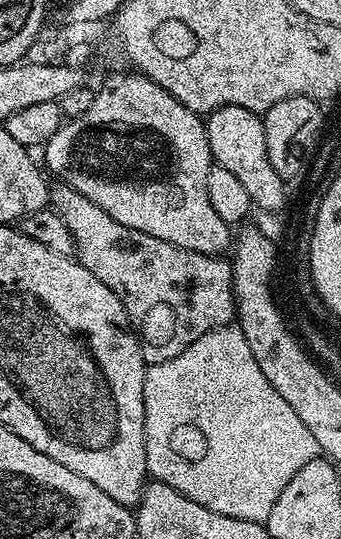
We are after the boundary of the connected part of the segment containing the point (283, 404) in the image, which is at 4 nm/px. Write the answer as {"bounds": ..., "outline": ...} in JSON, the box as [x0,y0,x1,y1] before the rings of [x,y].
{"bounds":[143,325,320,523],"outline":[[[237,325],[218,327],[216,331],[205,333],[205,337],[193,341],[193,345],[189,345],[189,349],[176,355],[168,354],[166,358],[160,363],[152,362],[148,366],[143,386],[148,476],[152,480],[177,489],[185,497],[197,501],[197,505],[205,505],[205,509],[213,509],[213,513],[221,513],[225,517],[237,517],[254,523],[263,523],[269,517],[269,513],[273,513],[273,505],[277,505],[277,497],[281,497],[281,489],[285,489],[285,485],[289,485],[289,481],[293,481],[295,474],[320,454],[313,433],[309,433],[305,421],[301,421],[301,417],[297,417],[297,413],[293,413],[293,409],[289,409],[289,401],[285,401],[285,397],[281,397],[281,393],[277,393],[277,389],[273,389],[273,385],[269,385],[265,373],[261,373],[261,365],[257,365],[257,361],[253,357],[253,349],[249,349],[249,341],[245,339],[245,333]]]}

